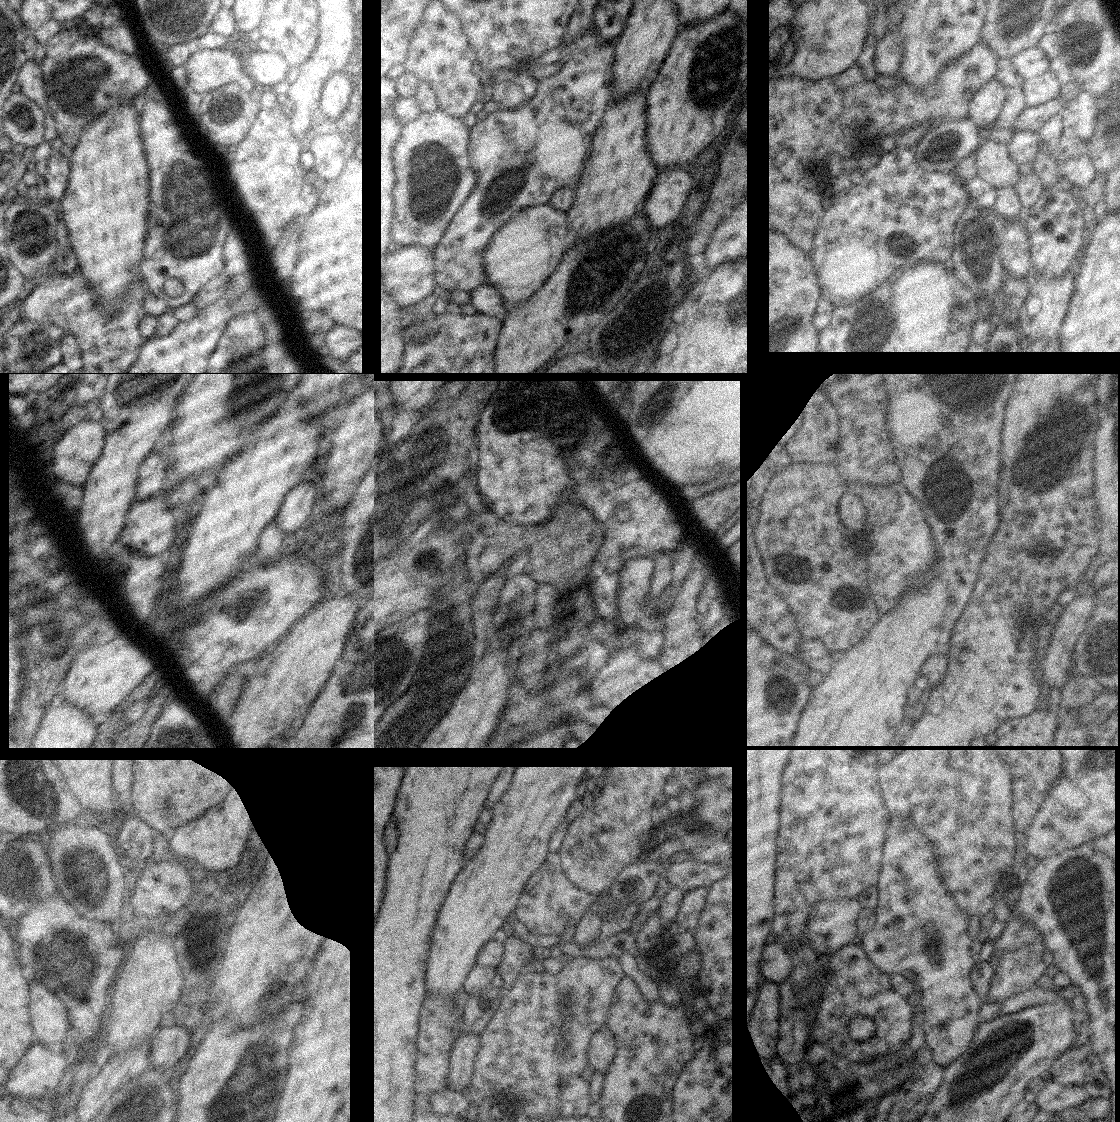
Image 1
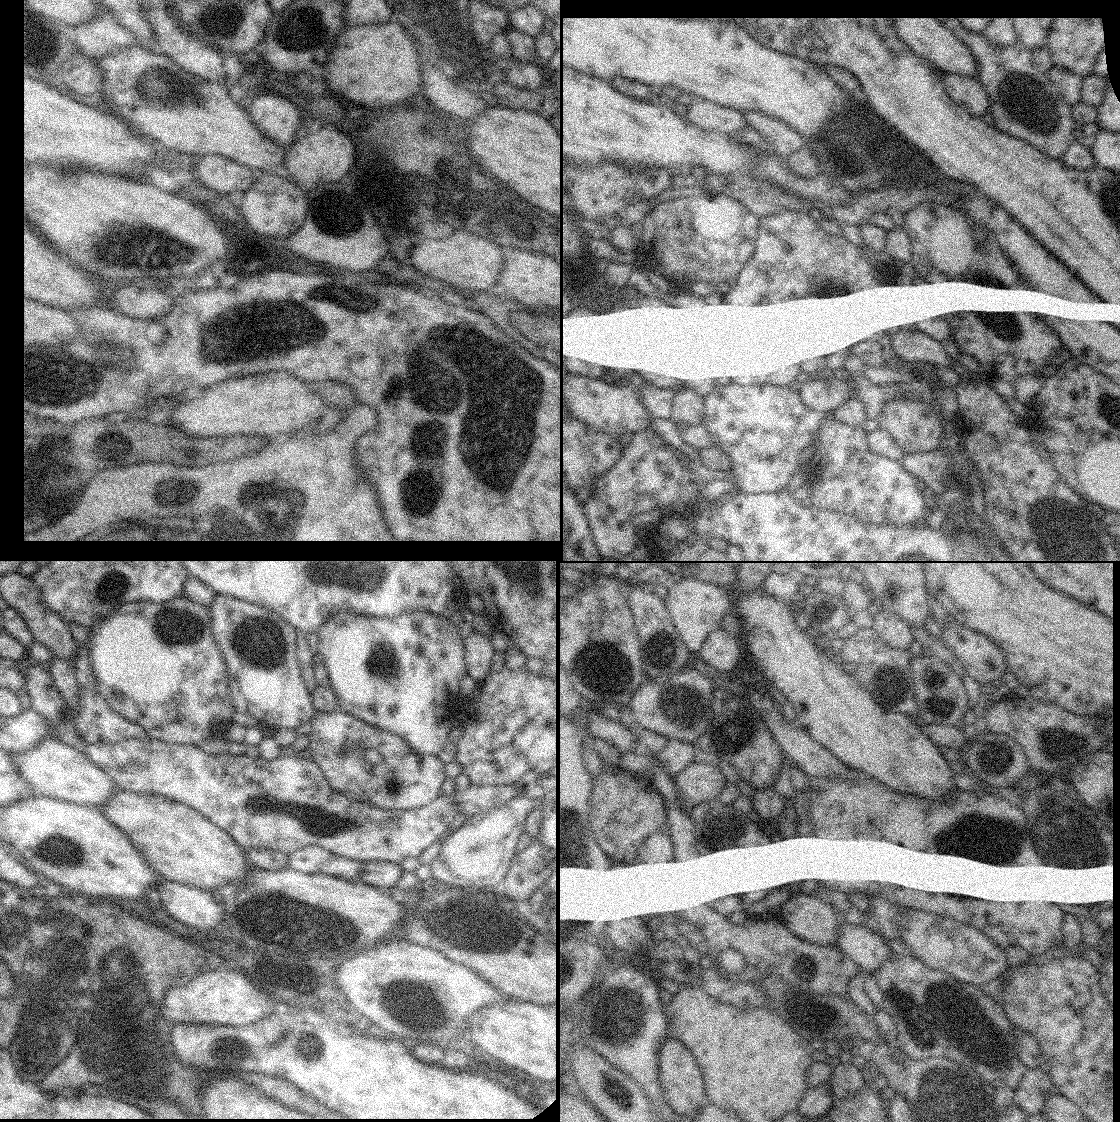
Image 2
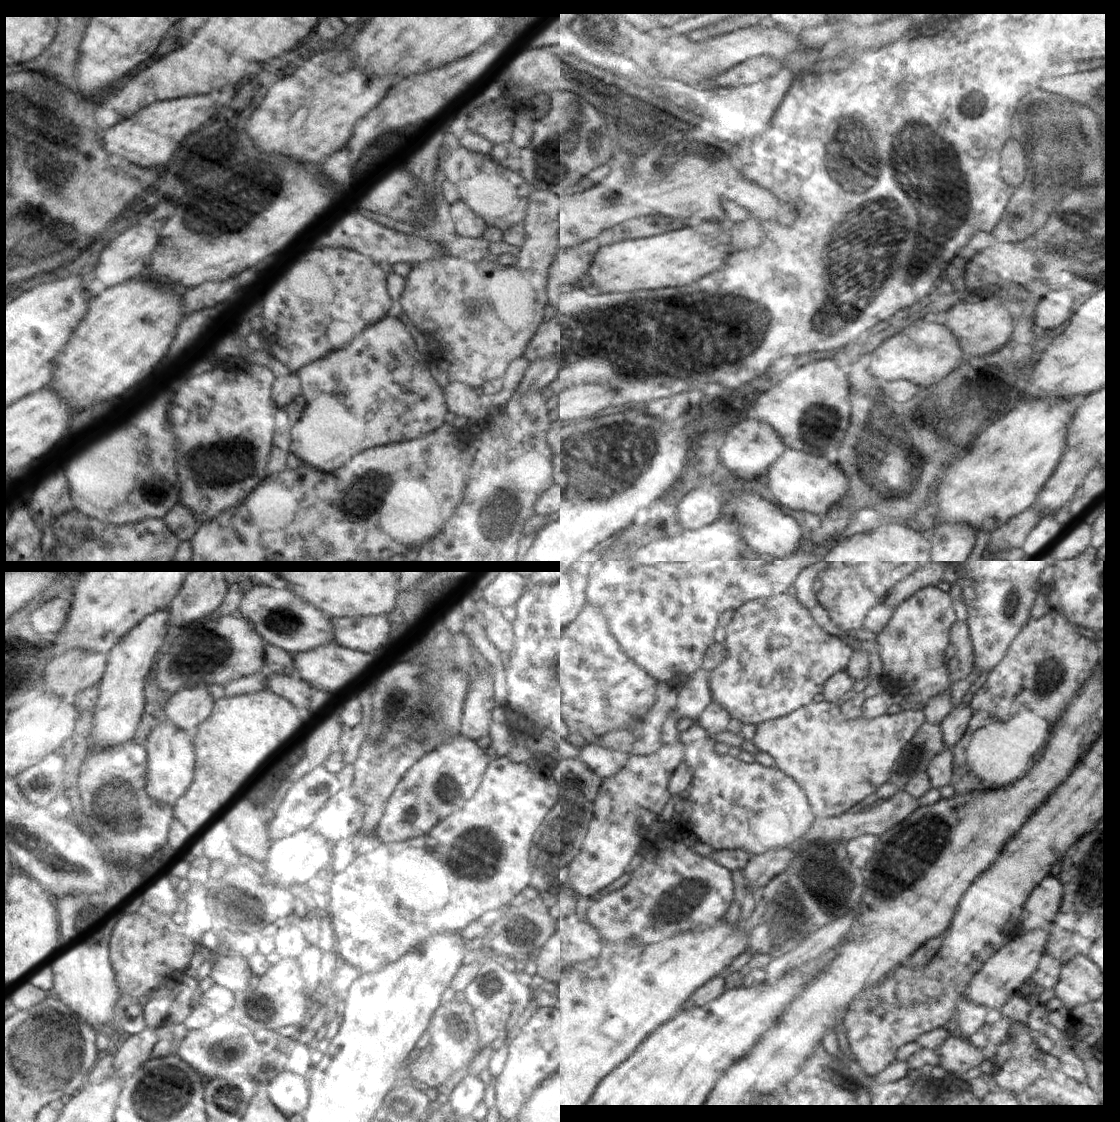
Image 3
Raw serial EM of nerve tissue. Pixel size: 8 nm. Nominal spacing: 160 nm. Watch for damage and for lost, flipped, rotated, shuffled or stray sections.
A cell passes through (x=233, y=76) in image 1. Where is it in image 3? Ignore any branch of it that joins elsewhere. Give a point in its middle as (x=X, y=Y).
(x=233, y=972)

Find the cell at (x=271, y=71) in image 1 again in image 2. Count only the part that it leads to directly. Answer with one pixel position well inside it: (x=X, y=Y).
(x=657, y=852)

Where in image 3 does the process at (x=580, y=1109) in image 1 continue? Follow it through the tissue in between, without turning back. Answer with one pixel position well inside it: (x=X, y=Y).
(x=912, y=648)

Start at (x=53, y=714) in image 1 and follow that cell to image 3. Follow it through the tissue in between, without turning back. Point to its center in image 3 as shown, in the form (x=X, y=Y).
(x=982, y=328)

